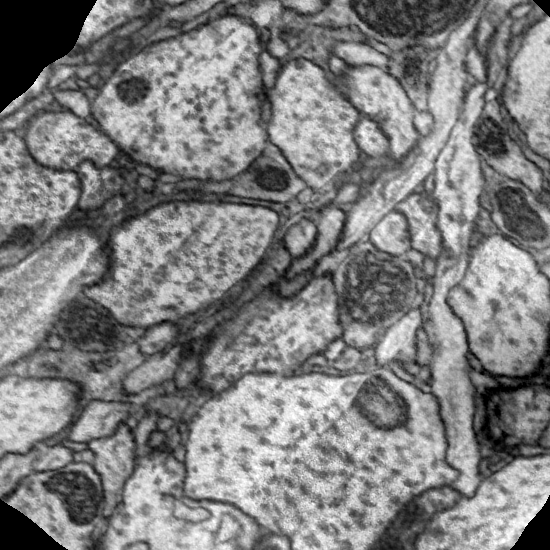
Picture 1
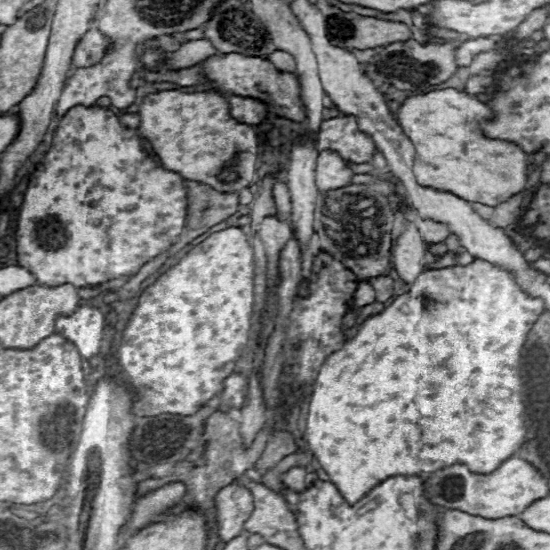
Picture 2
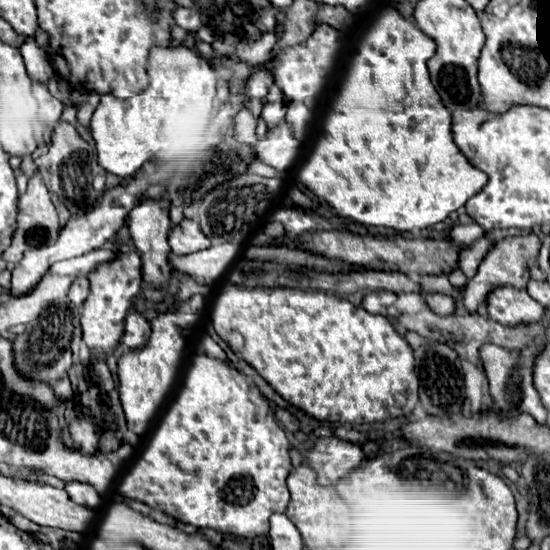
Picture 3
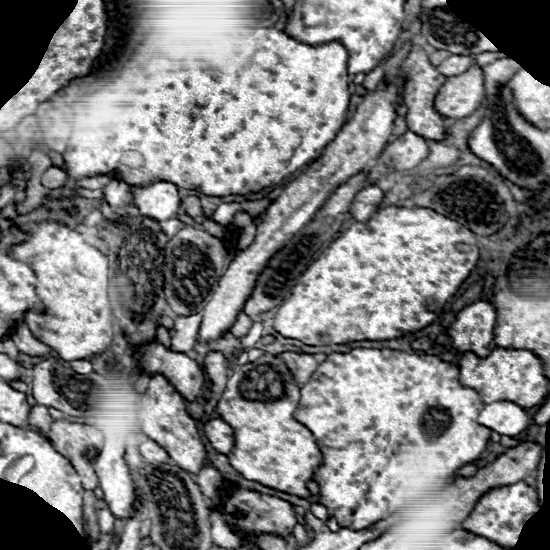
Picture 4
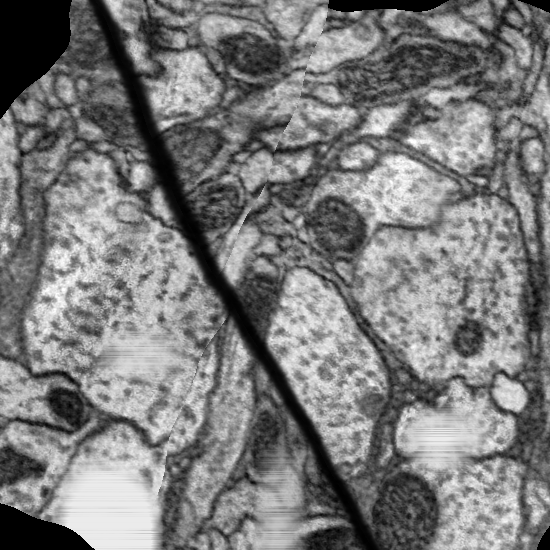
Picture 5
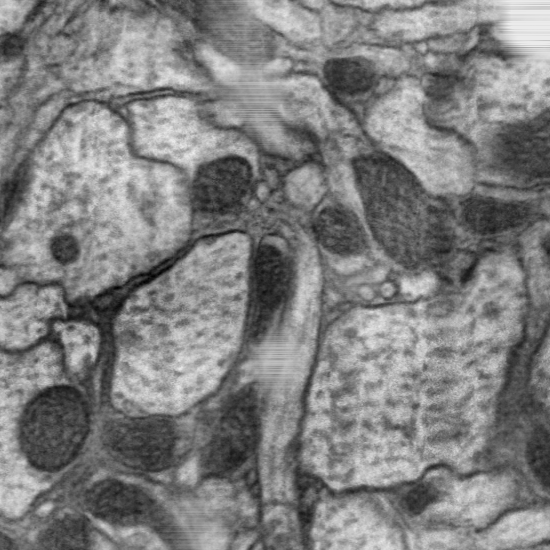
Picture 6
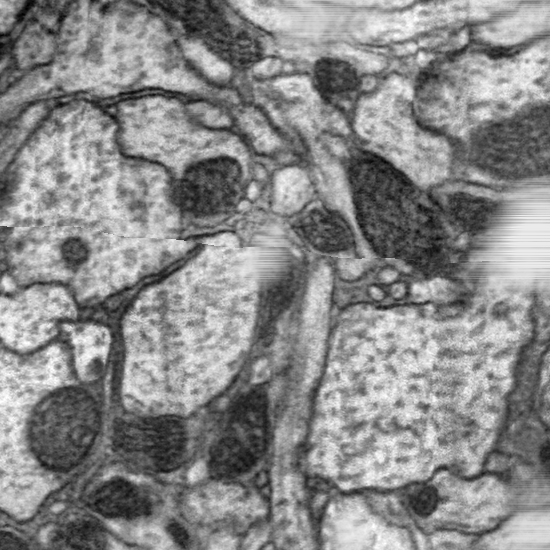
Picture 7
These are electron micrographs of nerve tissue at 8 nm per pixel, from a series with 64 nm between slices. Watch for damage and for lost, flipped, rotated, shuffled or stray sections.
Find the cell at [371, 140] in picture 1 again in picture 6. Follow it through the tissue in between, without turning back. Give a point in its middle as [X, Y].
[228, 115]

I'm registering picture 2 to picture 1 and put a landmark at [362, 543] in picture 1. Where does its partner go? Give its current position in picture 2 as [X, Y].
[518, 417]

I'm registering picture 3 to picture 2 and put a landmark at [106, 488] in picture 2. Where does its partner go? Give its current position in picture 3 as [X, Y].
[492, 427]

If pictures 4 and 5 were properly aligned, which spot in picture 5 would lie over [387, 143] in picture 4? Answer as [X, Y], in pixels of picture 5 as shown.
[246, 448]

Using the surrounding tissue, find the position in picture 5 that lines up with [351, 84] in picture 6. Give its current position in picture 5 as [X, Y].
[256, 66]

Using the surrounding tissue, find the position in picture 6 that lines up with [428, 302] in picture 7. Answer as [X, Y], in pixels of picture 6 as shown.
[418, 301]

